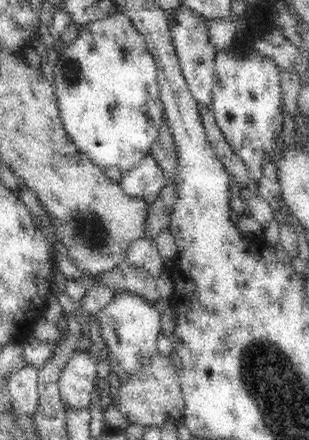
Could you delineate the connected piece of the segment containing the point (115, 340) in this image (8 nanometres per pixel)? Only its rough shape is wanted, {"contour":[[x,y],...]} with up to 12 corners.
{"contour":[[116,294],[95,316],[103,345],[130,376],[157,351],[154,303]]}

